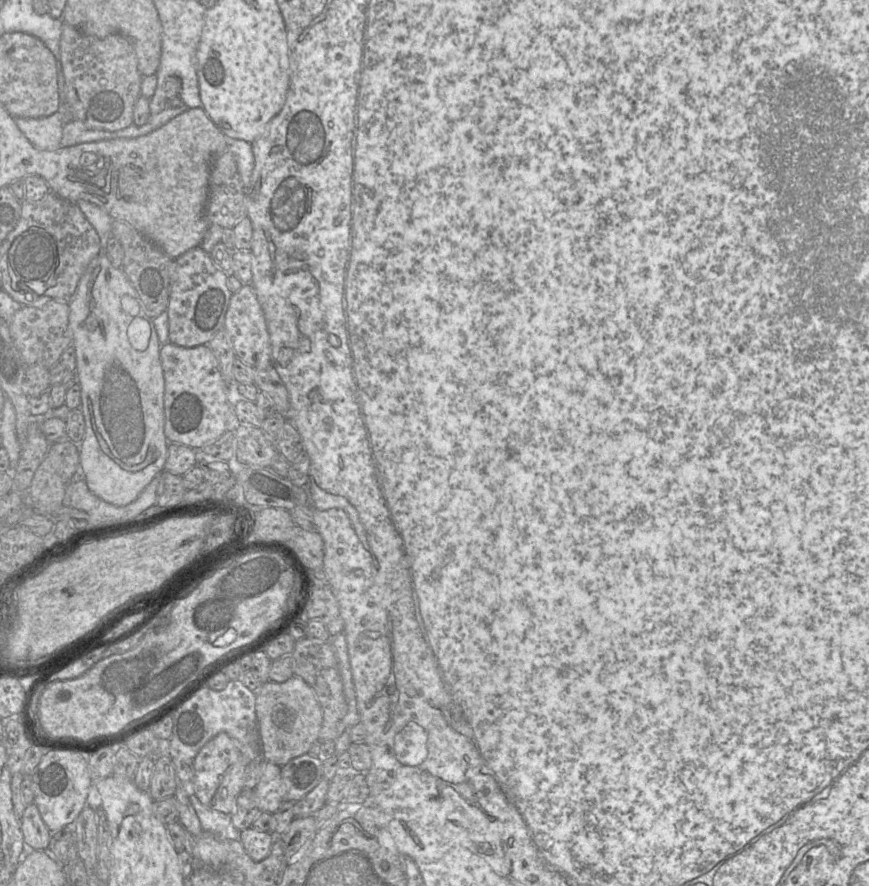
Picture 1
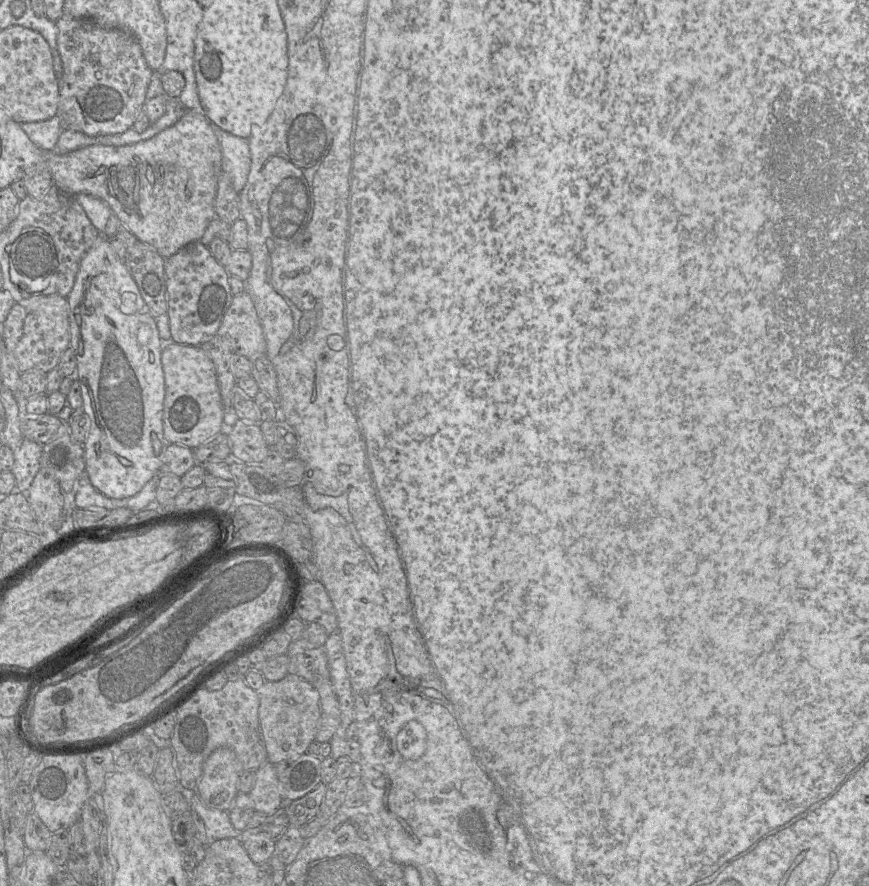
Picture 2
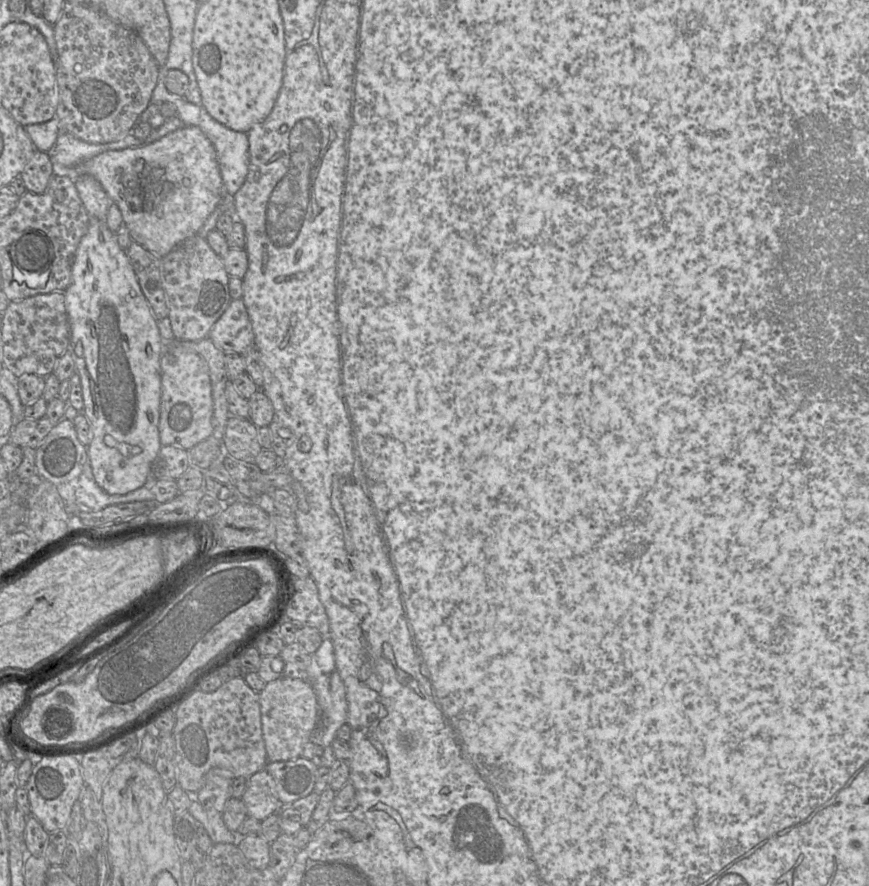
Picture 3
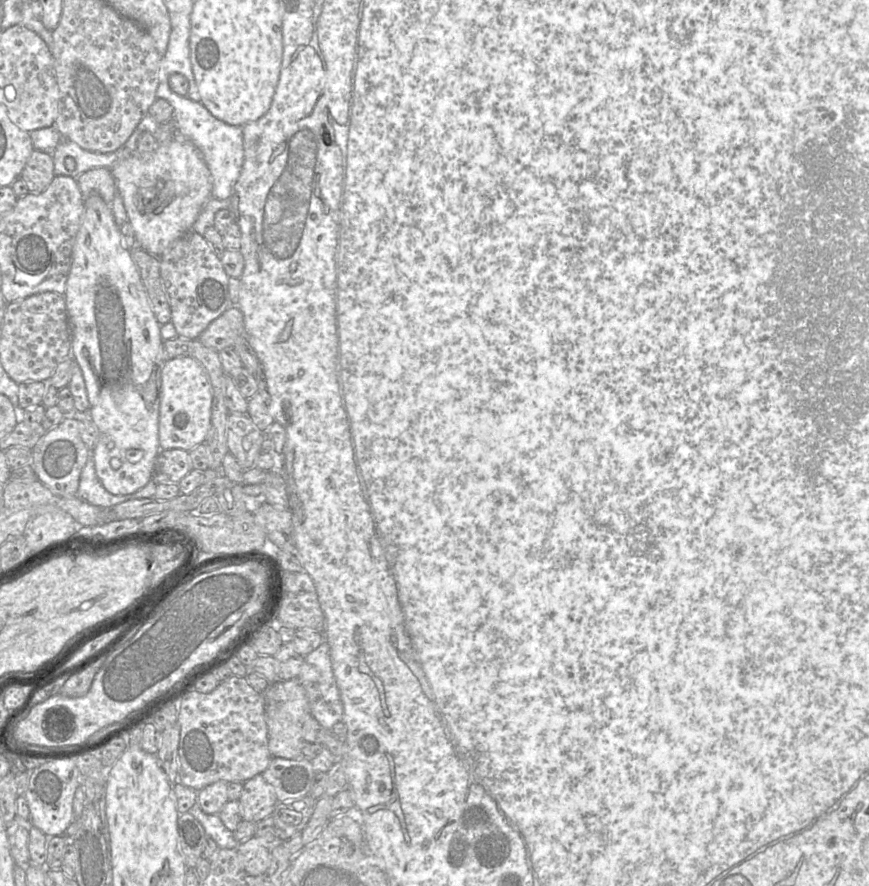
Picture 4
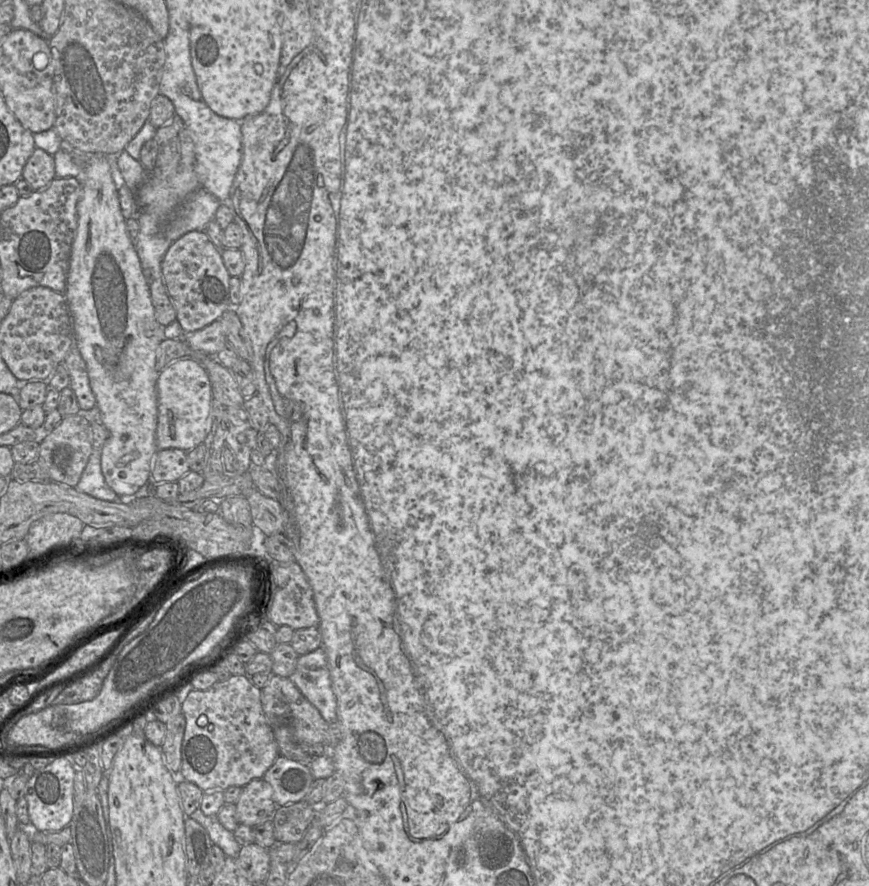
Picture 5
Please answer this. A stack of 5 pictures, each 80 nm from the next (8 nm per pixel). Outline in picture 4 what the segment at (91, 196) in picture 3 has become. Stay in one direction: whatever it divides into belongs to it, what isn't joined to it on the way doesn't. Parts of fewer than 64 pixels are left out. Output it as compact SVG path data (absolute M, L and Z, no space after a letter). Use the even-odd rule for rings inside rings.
M109 167L88 170L77 178L77 183L84 199L98 194L107 204L112 203L117 190Z

